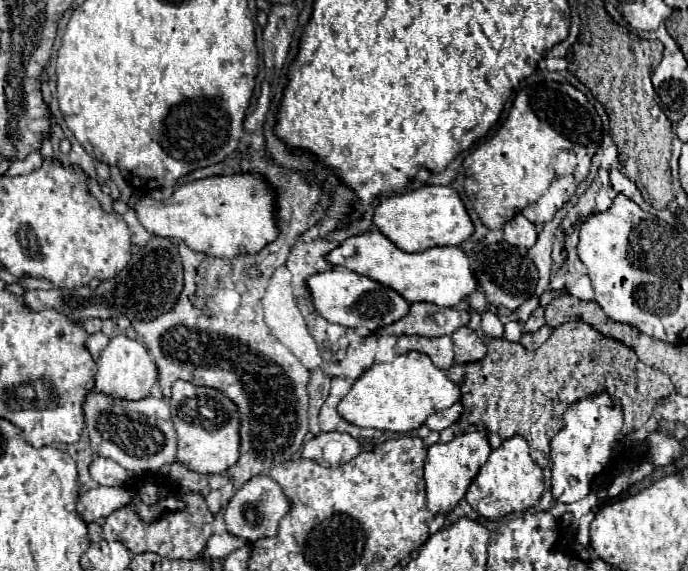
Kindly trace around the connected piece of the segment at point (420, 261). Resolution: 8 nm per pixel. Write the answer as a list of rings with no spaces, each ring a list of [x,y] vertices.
[[[369,231],[365,235],[347,239],[343,245],[331,251],[327,259],[333,265],[347,267],[395,289],[411,303],[427,301],[437,307],[455,307],[479,289],[479,281],[471,271],[469,257],[461,247],[431,247],[417,253],[405,253],[397,249],[381,231]]]

